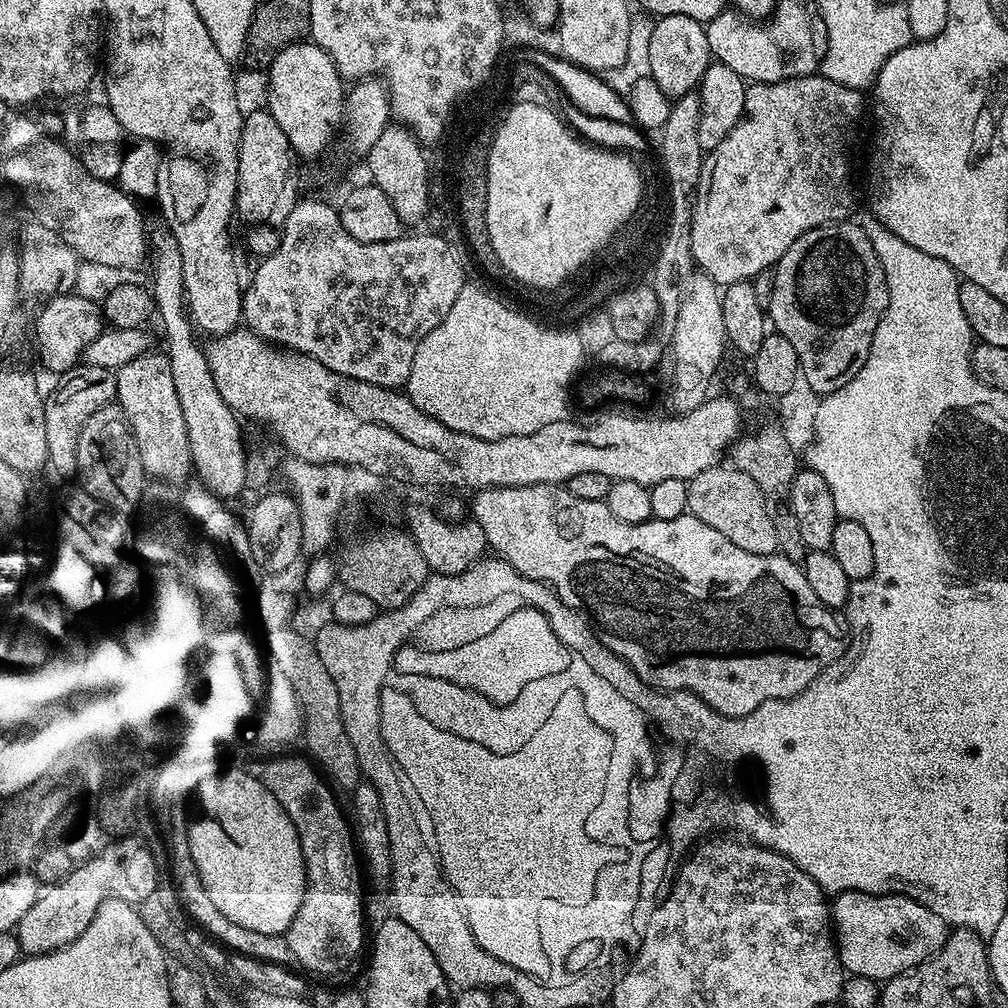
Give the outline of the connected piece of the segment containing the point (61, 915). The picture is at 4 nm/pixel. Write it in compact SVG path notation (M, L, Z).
M120 838L112 843L116 844L110 845L101 856L96 856L85 864L77 863L73 867L70 878L61 884L49 887L25 918L19 922L18 939L21 953L25 957L49 956L52 952L61 952L64 948L69 948L94 922L100 913L100 908L110 900L121 900L127 904L139 906L144 899L154 893L158 885L158 879L156 879L158 860L153 856L152 851L143 842L131 838Z

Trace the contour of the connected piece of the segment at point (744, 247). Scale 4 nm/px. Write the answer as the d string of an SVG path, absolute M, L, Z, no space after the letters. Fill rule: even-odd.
M821 74L791 77L773 84L747 85L742 118L714 149L716 165L712 173L711 168L707 173L706 191L692 209L692 258L703 275L721 286L752 280L777 264L802 234L851 217L848 216L852 212L848 139L864 116L864 100L860 96L863 95L857 89L840 85Z

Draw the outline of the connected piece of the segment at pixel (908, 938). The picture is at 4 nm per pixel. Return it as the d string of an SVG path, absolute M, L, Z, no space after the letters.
M841 892L831 901L830 919L834 925L836 951L840 954L840 963L845 973L852 976L864 976L877 982L887 982L896 976L923 964L931 958L948 939L949 925L934 910L922 906L909 896L875 896L865 892Z

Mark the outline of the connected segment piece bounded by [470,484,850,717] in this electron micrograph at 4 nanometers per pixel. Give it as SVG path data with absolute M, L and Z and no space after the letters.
M558 484L481 488L473 496L476 497L473 498L472 504L470 500L470 516L478 522L478 526L482 526L482 534L486 534L488 548L496 551L493 553L499 559L514 566L518 574L547 584L556 591L562 602L566 602L566 606L583 610L592 621L601 642L629 665L631 671L640 679L641 685L648 685L666 693L692 692L718 714L745 716L758 710L762 702L788 700L797 696L799 692L806 690L806 686L810 686L810 682L814 682L814 678L818 678L818 674L822 674L822 670L826 670L826 666L830 666L835 660L844 659L844 651L850 643L847 619L837 609L826 607L817 598L810 582L806 582L803 567L797 561L790 560L783 554L750 554L750 550L734 546L734 542L730 542L726 534L710 530L710 526L706 526L706 522L702 522L697 516L685 514L669 520L651 519L641 524L618 522L618 518L610 514L603 500L586 502L586 498L574 498L574 494L570 494L567 487Z

